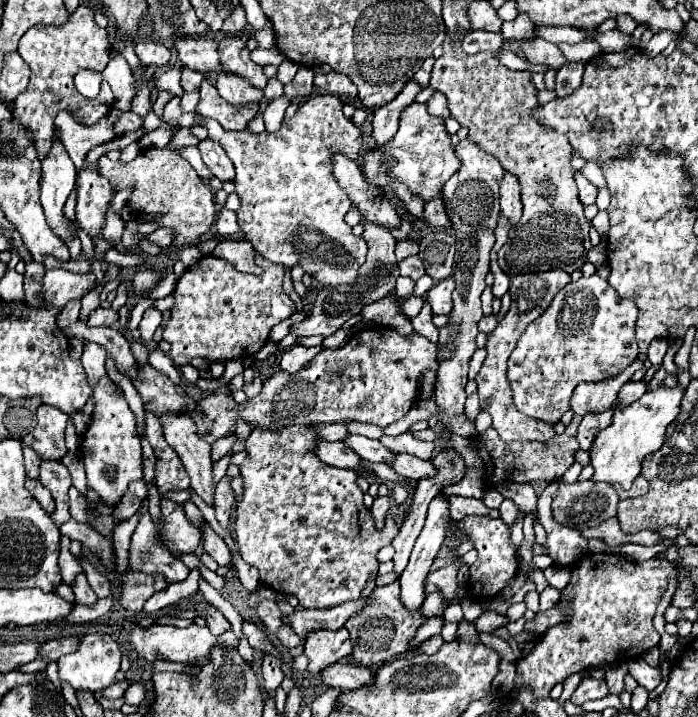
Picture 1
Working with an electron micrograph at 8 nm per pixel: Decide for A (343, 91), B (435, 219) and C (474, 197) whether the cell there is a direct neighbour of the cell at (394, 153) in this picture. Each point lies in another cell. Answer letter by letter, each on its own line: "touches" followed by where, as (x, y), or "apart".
A: apart
B: touches (432, 199)
C: touches (455, 172)

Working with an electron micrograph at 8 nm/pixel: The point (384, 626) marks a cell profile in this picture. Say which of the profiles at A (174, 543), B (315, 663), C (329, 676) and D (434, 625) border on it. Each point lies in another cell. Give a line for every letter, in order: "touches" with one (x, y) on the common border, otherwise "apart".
A: apart
B: touches (349, 639)
C: touches (360, 664)
D: touches (414, 634)

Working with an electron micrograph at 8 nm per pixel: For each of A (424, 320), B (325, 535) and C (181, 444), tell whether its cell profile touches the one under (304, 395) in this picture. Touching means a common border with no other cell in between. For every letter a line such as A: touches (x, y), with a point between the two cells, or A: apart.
A: touches (424, 337)
B: touches (282, 427)
C: touches (199, 434)

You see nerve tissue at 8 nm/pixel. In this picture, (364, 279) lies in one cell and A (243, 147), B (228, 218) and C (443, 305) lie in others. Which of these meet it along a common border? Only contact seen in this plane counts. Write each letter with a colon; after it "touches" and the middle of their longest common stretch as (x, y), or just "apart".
A: touches (358, 269)
B: apart
C: apart

